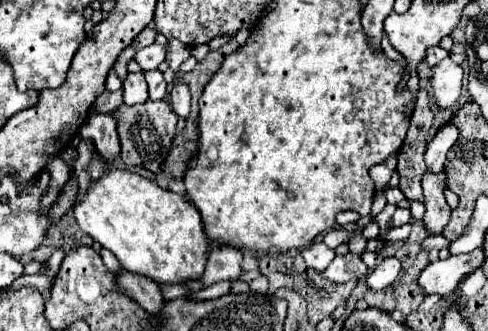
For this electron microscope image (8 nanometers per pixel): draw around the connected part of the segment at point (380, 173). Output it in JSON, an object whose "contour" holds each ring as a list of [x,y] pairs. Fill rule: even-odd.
{"contour":[[[398,151],[392,153],[384,163],[374,165],[374,167],[370,169],[370,177],[372,177],[374,185],[376,185],[376,191],[384,191],[386,185],[390,183],[390,175],[392,175],[392,171],[396,169],[396,155],[398,155]]]}

